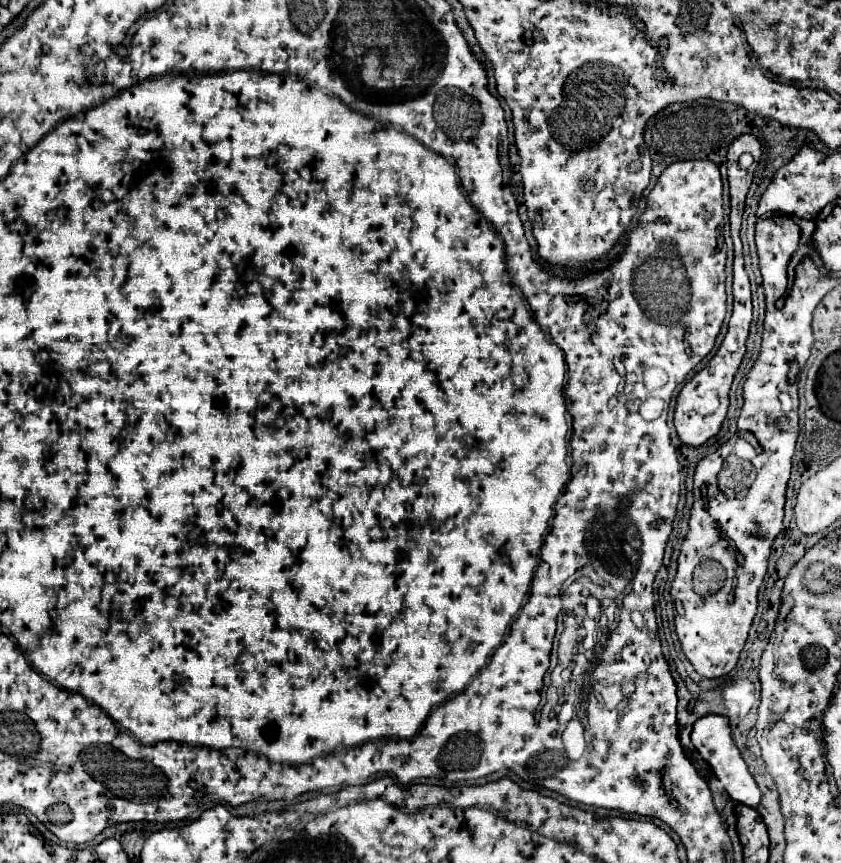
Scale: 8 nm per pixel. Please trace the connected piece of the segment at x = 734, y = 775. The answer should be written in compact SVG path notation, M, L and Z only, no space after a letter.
M703 716L703 718L699 718L693 724L691 742L695 744L701 758L711 764L715 776L721 780L721 784L724 785L725 790L729 792L729 796L735 802L741 802L741 804L747 804L747 806L753 806L753 808L759 806L761 790L759 790L755 778L751 776L751 772L747 770L747 764L741 758L739 748L735 746L735 742L731 738L731 728L729 728L729 722L727 722L725 716Z

